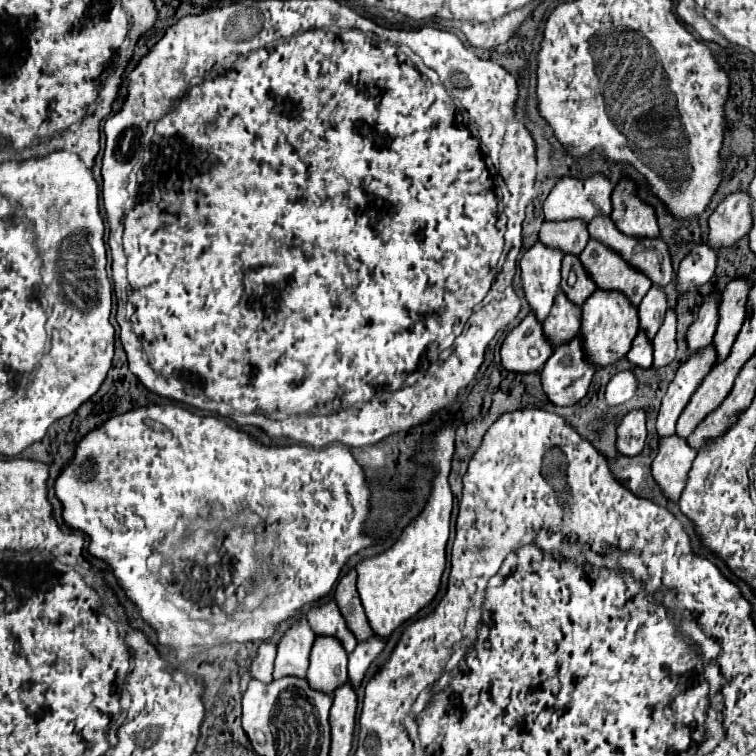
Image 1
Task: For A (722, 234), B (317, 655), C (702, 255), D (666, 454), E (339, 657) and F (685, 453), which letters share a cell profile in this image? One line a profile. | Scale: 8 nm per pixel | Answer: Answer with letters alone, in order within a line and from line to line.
A
B E
C
D F

